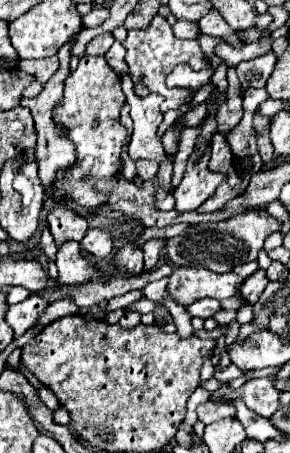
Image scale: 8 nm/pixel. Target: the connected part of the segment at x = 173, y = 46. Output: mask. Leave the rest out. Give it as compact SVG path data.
M154 16L152 22L150 22L150 26L144 28L144 30L128 30L128 38L122 42L122 46L126 48L126 62L130 66L130 78L132 78L132 82L146 84L150 92L164 96L164 104L160 106L162 112L172 110L172 108L180 108L190 98L188 90L168 88L166 82L164 82L164 78L174 70L176 62L188 62L194 70L202 70L202 68L210 66L204 60L204 54L200 50L198 40L178 40L172 34L172 26L162 16Z

